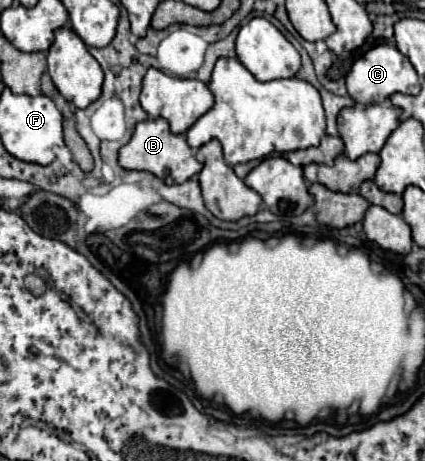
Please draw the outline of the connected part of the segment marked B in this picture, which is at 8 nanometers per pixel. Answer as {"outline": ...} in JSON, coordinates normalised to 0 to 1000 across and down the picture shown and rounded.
{"outline":[[[381,256],[339,260],[320,269],[320,282],[311,291],[311,304],[282,321],[278,356],[296,369],[344,369],[386,390],[391,399],[419,399],[438,395],[456,377],[475,369],[475,356],[456,343],[456,330],[447,325],[433,291],[405,291],[400,273]]]}

